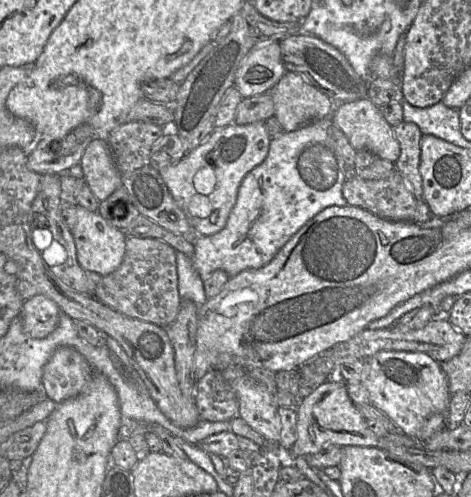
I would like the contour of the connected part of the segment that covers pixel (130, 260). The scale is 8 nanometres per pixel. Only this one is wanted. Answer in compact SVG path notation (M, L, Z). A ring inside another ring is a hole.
M127 237L120 267L101 278L94 297L133 319L167 328L176 319L182 300L178 290L177 251L169 244L150 238Z

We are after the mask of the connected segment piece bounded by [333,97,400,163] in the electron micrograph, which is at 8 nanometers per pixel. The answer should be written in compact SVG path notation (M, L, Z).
M368 97L338 104L333 114L333 123L345 134L351 146L356 150L367 150L382 159L396 163L400 156L400 145L394 129L387 123L376 106Z

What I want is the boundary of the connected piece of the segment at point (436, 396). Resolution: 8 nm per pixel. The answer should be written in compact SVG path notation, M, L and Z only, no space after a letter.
M380 351L365 361L363 385L372 405L384 412L407 436L416 438L425 421L433 414L447 413L451 393L440 363L422 352Z

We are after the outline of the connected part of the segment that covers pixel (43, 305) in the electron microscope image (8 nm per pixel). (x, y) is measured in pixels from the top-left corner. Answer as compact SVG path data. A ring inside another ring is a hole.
M37 294L23 302L20 318L24 331L35 339L49 336L58 326L61 309L52 299Z

